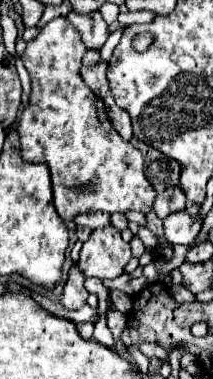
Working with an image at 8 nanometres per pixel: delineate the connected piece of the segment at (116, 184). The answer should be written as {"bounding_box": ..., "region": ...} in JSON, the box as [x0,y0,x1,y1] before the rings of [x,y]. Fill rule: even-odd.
{"bounding_box":[19,17,155,221],"region":[[[57,17],[43,25],[35,39],[27,43],[27,49],[23,53],[23,63],[31,75],[33,91],[31,101],[21,113],[19,119],[19,141],[21,141],[21,157],[27,163],[45,163],[51,173],[51,185],[53,185],[53,203],[57,207],[57,213],[61,219],[71,221],[79,213],[91,213],[91,211],[103,211],[103,213],[127,213],[127,211],[143,211],[149,213],[153,209],[155,201],[155,189],[147,181],[143,173],[143,157],[141,153],[131,145],[125,143],[115,127],[111,125],[103,101],[89,91],[89,87],[83,83],[79,75],[81,59],[85,55],[85,47],[81,41],[79,31],[67,21],[67,17]]]}

